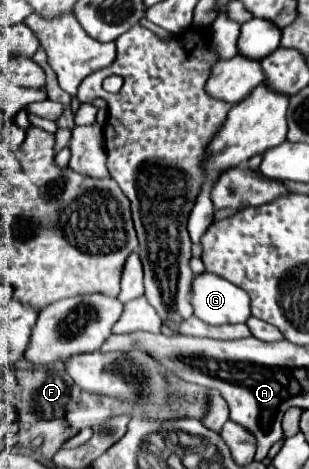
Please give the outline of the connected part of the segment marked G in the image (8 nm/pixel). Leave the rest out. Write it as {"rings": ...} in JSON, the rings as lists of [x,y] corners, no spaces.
{"rings":[[[212,272],[194,276],[190,304],[194,316],[206,324],[236,324],[250,316],[248,294]]]}

